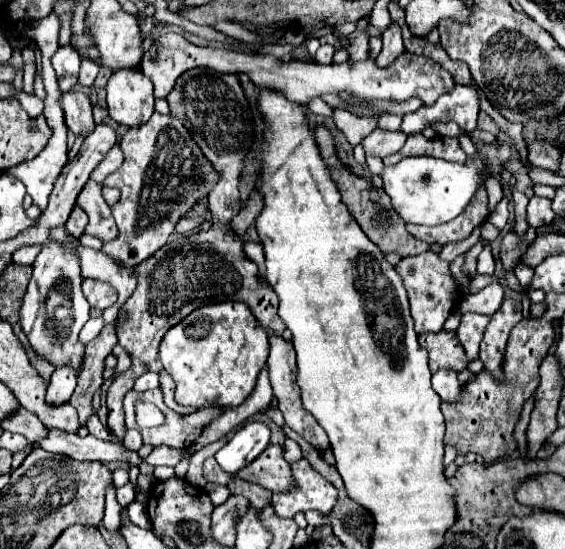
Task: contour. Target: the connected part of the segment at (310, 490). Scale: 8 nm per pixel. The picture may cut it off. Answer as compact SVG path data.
M305 458L295 462L291 468L295 478L295 492L273 494L271 506L275 508L275 512L283 518L293 518L297 512L307 510L319 510L327 516L337 500L335 486L323 480Z

